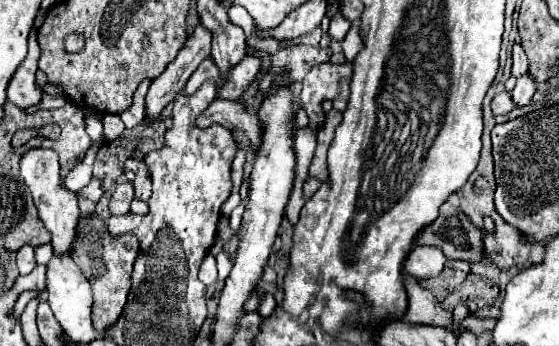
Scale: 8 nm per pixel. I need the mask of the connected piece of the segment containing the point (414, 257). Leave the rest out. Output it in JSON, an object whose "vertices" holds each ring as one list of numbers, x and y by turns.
{"vertices":[[416,245,404,261,404,269,416,279,436,277,444,269,444,265,446,265,446,257,440,249,420,247,420,245]]}

